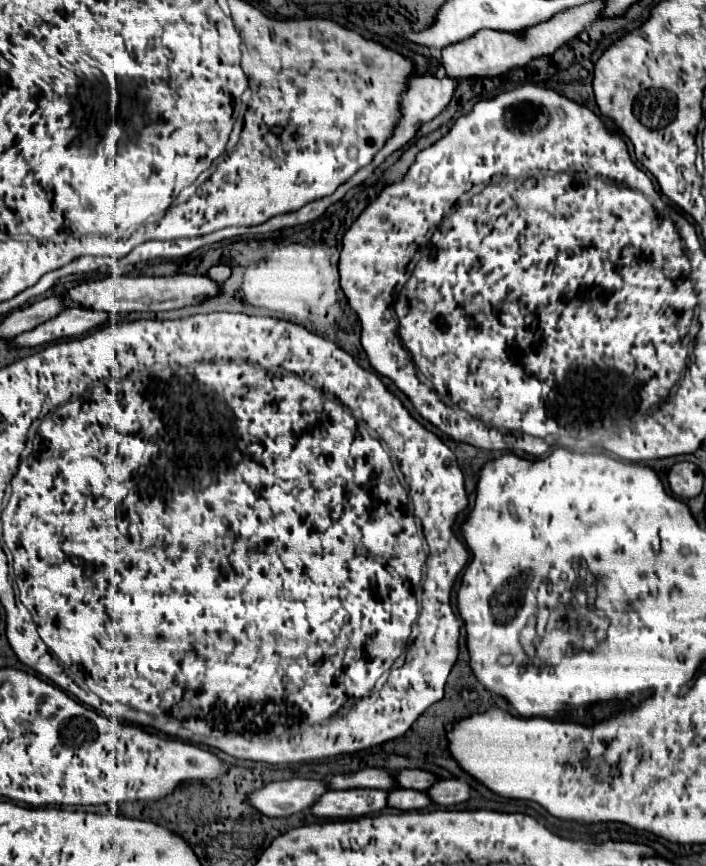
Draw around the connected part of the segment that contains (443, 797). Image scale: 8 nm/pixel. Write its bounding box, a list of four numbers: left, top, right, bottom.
[428,778,472,806]

